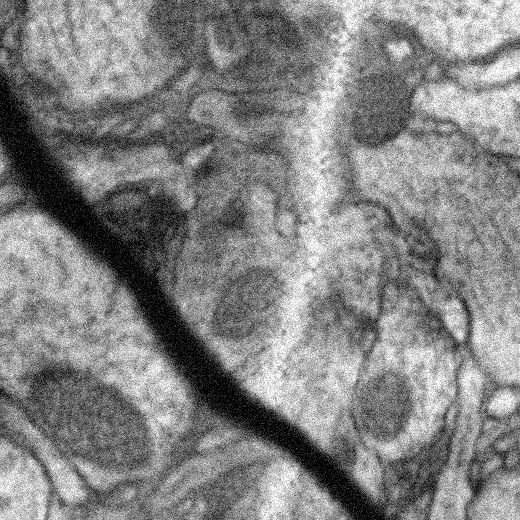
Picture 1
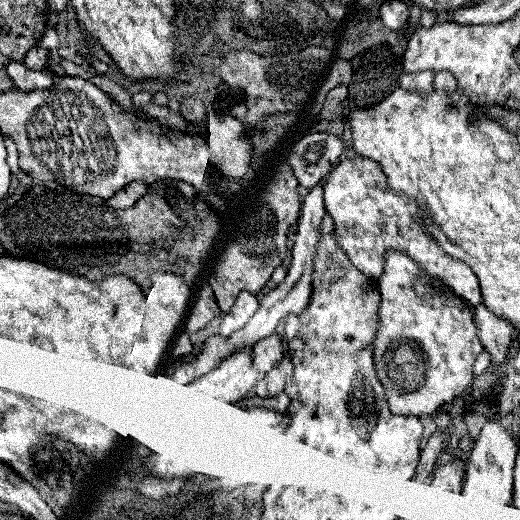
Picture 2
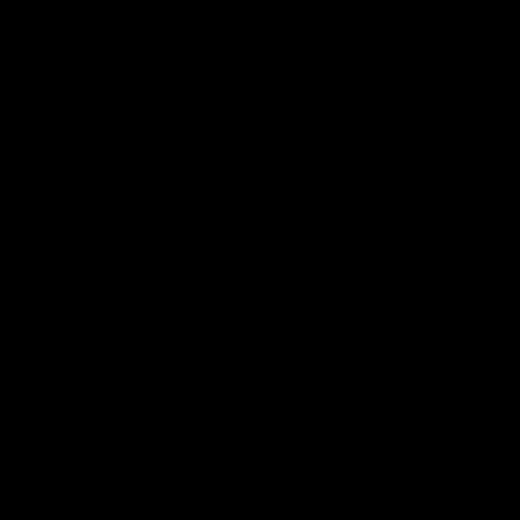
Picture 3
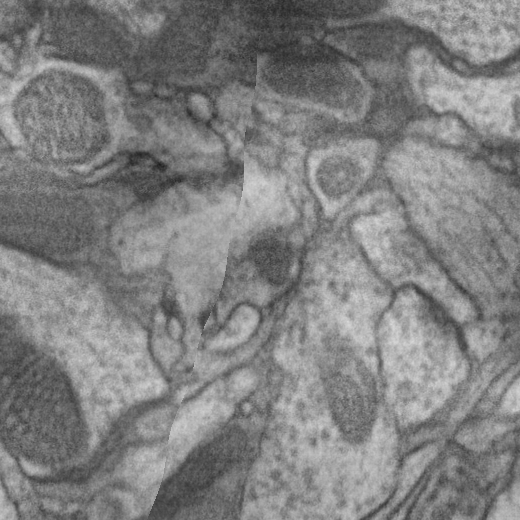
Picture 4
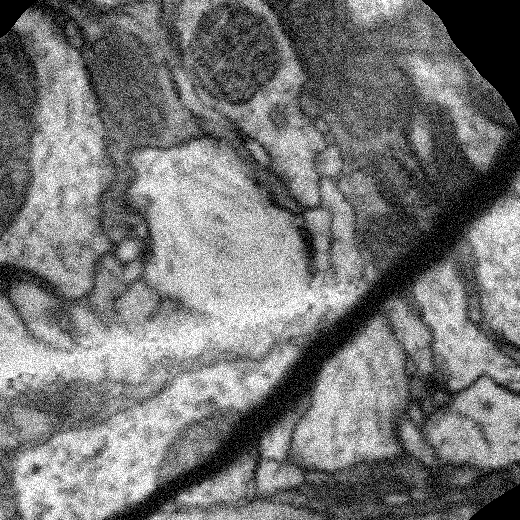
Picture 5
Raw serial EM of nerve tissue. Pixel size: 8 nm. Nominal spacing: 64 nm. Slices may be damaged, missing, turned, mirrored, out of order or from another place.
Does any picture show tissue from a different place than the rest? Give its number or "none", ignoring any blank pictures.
none

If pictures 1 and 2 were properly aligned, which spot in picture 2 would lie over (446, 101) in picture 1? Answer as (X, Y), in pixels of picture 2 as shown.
(439, 48)

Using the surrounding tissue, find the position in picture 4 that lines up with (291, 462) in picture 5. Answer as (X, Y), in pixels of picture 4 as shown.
(482, 306)

